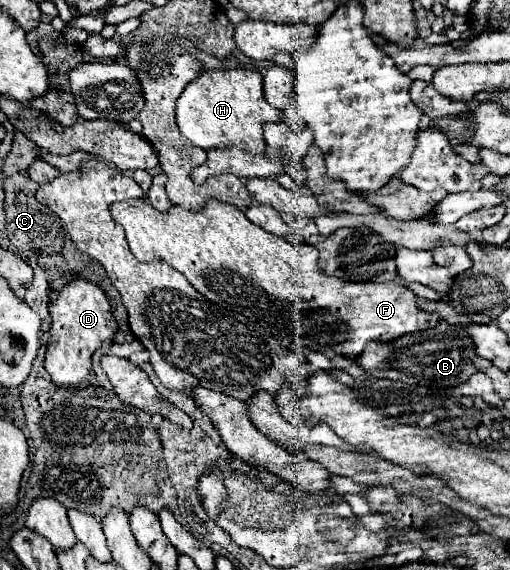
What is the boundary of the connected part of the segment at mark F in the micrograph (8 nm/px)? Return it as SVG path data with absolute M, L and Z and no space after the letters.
M131 199L111 205L111 217L123 225L129 249L137 261L165 261L175 271L183 273L205 299L225 309L233 309L235 313L245 313L251 321L267 327L273 337L275 333L285 333L285 343L295 347L319 349L353 343L353 355L349 357L357 357L369 341L395 341L397 337L431 329L441 321L437 313L427 313L419 307L417 295L409 287L395 281L351 283L325 275L317 265L319 251L313 245L293 245L277 235L271 235L269 231L253 225L241 209L233 209L225 203L209 201L201 213L189 213L181 207L171 207L169 213L157 213L147 199Z

